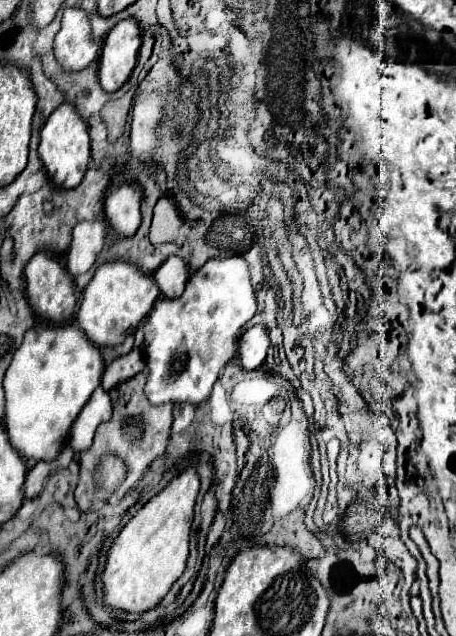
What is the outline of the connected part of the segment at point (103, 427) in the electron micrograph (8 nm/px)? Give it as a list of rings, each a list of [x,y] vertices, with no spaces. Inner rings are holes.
[[[147,369],[141,371],[139,375],[135,375],[133,379],[111,389],[111,393],[109,393],[111,403],[113,403],[111,419],[97,427],[93,445],[85,451],[79,451],[81,479],[79,479],[79,485],[75,489],[75,501],[77,501],[79,511],[89,511],[95,499],[107,501],[109,497],[123,497],[129,489],[133,489],[137,485],[137,481],[143,477],[143,473],[151,465],[151,461],[155,461],[159,455],[163,455],[167,441],[169,441],[169,429],[173,423],[173,405],[171,403],[151,405],[143,393],[145,381],[147,381]],[[103,455],[117,455],[121,461],[125,461],[125,467],[127,467],[125,481],[111,493],[105,489],[99,489],[95,485],[95,479],[93,479],[95,467],[99,465]]]

